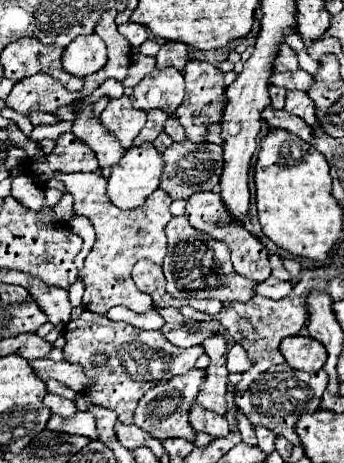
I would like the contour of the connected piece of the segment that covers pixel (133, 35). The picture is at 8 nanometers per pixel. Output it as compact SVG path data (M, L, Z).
M127 22L127 24L119 26L119 32L129 40L129 44L133 48L139 48L147 40L147 28L139 26L139 24L133 24L133 22Z

